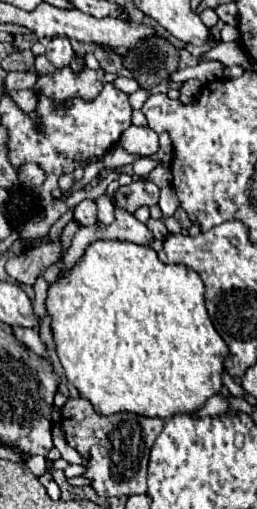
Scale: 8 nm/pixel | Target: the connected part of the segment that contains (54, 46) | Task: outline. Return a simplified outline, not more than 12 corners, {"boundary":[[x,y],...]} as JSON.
{"boundary":[[67,38],[47,44],[47,60],[63,68],[75,56]]}

